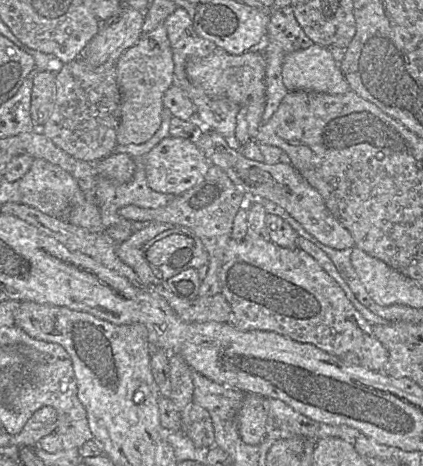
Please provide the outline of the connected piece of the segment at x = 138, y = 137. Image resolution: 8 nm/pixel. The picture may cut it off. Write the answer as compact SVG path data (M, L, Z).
M164 23L148 32L116 61L117 83L121 96L121 118L117 144L142 144L158 131L162 122L163 97L174 84L174 61Z

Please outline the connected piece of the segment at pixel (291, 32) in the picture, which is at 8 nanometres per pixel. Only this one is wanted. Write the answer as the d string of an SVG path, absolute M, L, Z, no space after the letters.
M291 6L270 11L268 32L263 45L260 46L266 60L265 73L265 108L261 123L266 123L278 109L282 99L289 93L282 80L282 63L284 57L294 51L306 49L313 45L312 40L305 34L297 22Z

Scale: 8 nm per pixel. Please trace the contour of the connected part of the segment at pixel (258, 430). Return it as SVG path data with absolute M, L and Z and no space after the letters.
M246 393L239 412L239 435L249 445L259 444L268 430L268 411L266 398Z

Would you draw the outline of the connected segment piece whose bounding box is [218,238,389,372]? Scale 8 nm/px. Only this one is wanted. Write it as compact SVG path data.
M231 238L225 248L219 269L220 293L231 307L229 323L240 331L271 331L300 343L310 343L319 349L340 357L354 352L363 367L383 372L388 362L388 351L375 337L372 326L348 300L344 291L320 264L298 247L283 248L269 241L242 241Z

